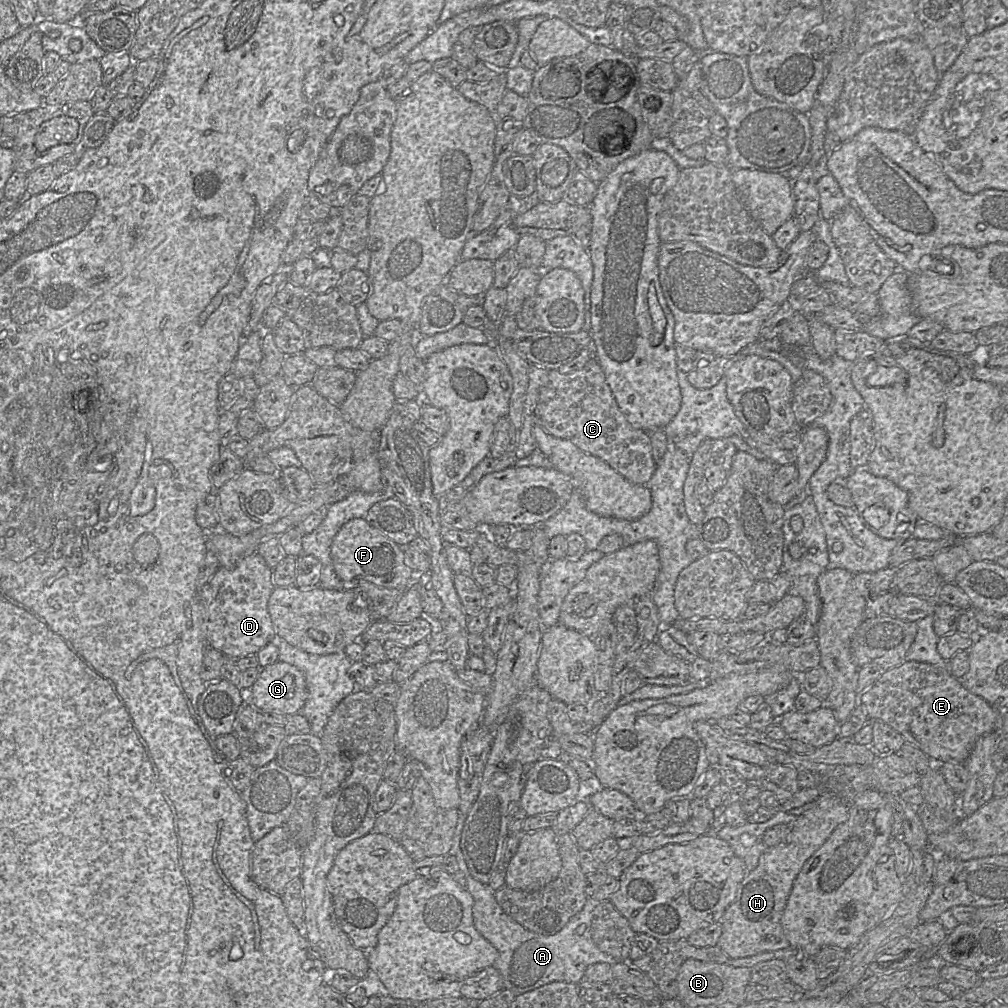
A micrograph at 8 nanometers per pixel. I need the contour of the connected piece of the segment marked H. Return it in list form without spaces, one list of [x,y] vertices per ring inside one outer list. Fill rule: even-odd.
[[[821,790],[816,803],[796,816],[790,825],[788,839],[766,848],[757,866],[747,872],[736,896],[718,921],[722,934],[717,946],[731,958],[743,958],[762,952],[789,950],[790,944],[781,925],[781,918],[792,885],[804,863],[827,840],[834,829],[848,819],[848,806],[830,792]]]

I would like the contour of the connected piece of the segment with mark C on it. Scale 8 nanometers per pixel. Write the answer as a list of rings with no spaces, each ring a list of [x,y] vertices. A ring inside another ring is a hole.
[[[591,359],[582,369],[568,374],[562,374],[559,370],[548,370],[547,382],[540,388],[534,414],[536,423],[552,436],[569,440],[582,451],[601,458],[630,482],[647,485],[653,476],[657,462],[652,453],[650,433],[635,428],[627,420],[596,359]]]

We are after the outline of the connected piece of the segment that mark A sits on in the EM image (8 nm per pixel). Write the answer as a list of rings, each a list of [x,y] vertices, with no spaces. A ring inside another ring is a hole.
[[[468,867],[466,871],[466,889],[474,899],[473,920],[479,933],[498,951],[498,958],[493,966],[504,980],[504,988],[519,995],[553,981],[579,983],[583,980],[586,969],[595,963],[605,962],[610,965],[617,960],[601,951],[591,936],[592,912],[599,904],[594,897],[588,897],[583,909],[574,915],[556,934],[544,936],[538,934],[506,913],[496,900],[495,891],[488,884],[476,880]]]

